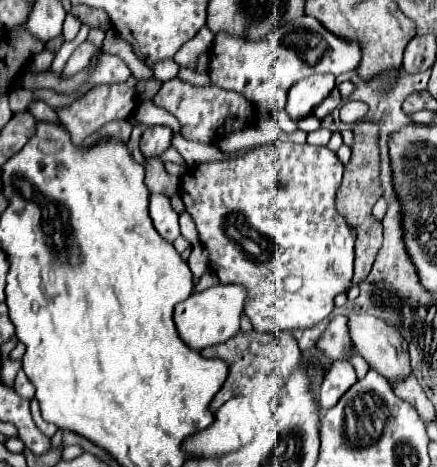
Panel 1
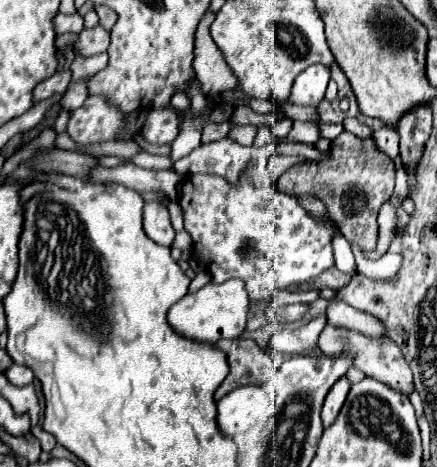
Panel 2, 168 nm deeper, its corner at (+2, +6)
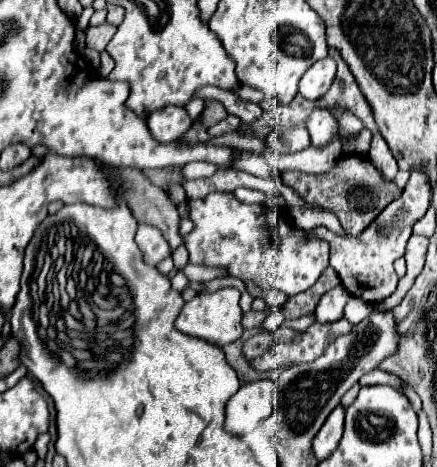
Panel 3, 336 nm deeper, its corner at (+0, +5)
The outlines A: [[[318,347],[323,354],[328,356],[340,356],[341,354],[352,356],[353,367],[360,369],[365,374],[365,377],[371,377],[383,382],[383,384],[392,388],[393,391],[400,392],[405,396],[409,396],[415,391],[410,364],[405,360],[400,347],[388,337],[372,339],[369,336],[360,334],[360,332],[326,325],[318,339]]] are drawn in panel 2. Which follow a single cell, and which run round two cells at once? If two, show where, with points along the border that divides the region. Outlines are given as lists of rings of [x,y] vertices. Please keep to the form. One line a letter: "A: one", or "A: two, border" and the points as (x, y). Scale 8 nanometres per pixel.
A: one

